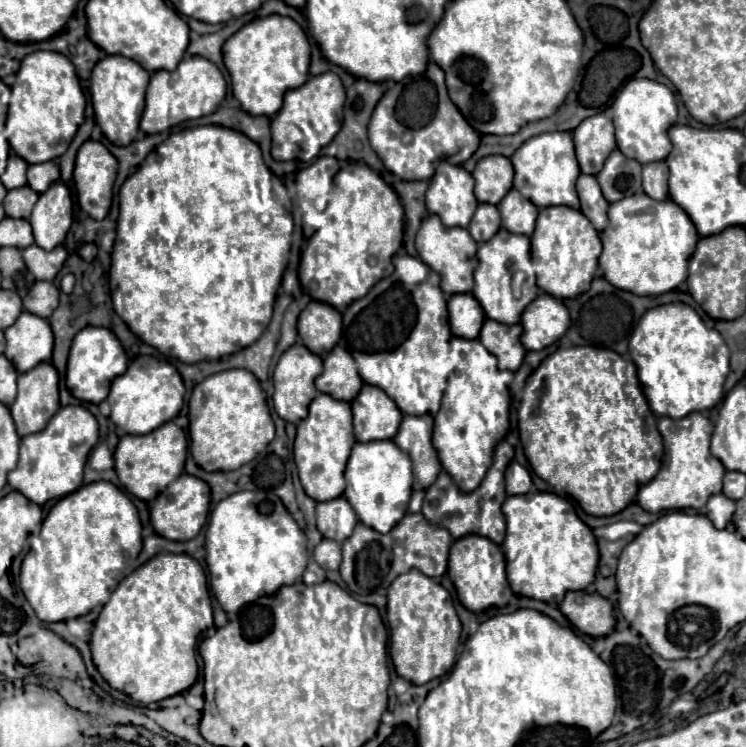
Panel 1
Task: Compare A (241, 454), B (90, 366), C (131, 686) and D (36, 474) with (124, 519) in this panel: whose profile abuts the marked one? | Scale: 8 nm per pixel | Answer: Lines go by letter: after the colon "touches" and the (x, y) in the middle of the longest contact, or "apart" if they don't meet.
A: apart
B: apart
C: touches (113, 591)
D: touches (71, 492)

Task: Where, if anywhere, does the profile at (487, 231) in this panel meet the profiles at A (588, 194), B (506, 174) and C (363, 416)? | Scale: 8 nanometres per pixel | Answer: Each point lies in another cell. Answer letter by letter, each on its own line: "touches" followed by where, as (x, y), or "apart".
A: apart
B: touches (488, 203)
C: apart

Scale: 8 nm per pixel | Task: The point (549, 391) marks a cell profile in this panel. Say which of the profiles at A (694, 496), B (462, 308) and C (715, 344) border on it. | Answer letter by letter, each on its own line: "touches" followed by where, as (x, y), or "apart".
A: touches (660, 459)
B: apart
C: touches (641, 388)

